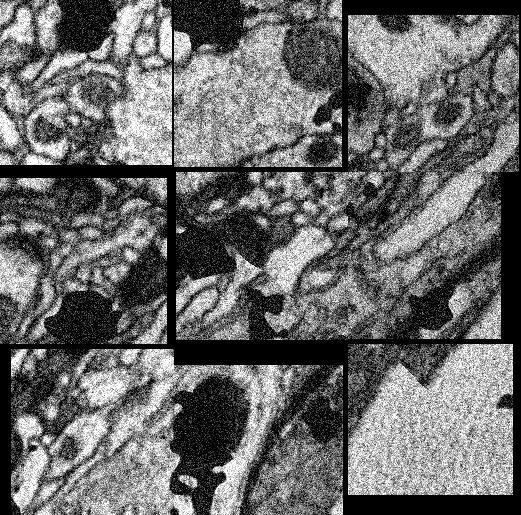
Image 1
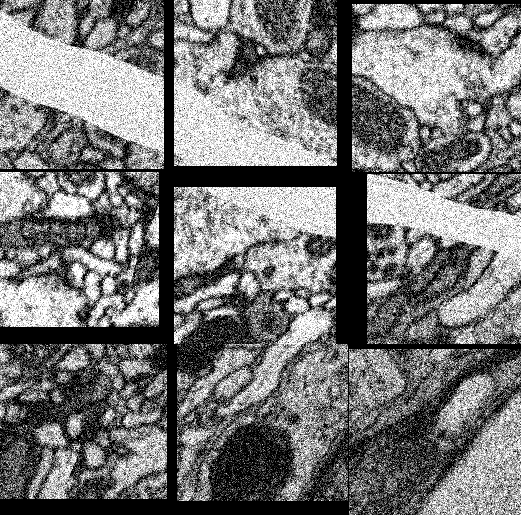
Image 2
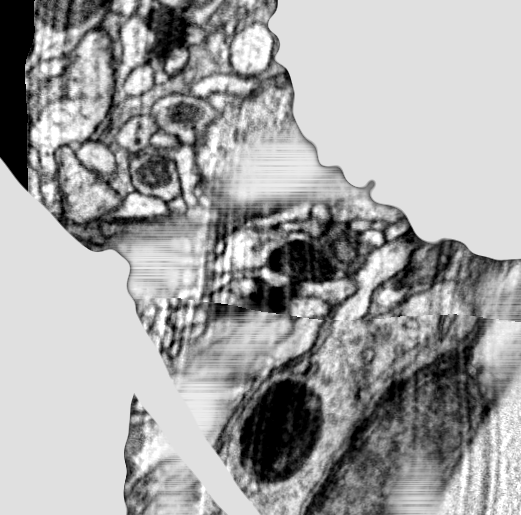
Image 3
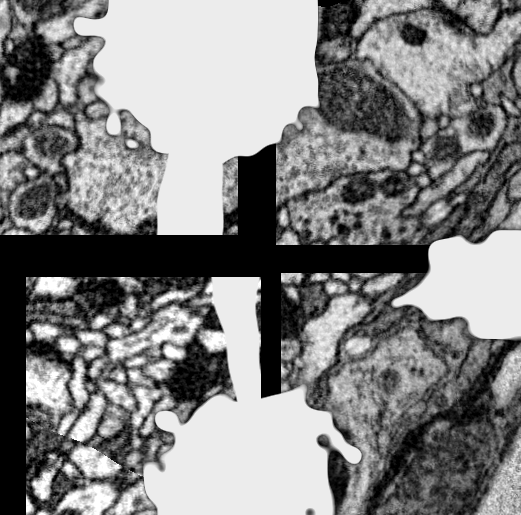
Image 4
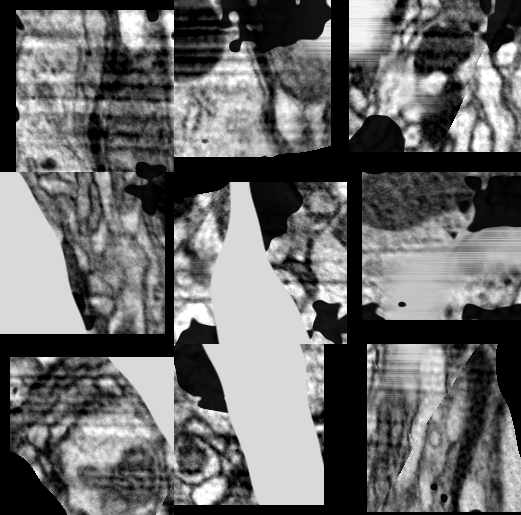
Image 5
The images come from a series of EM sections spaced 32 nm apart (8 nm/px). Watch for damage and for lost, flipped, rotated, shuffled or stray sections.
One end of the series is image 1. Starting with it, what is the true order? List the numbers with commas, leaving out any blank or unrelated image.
1, 4, 5, 2, 3

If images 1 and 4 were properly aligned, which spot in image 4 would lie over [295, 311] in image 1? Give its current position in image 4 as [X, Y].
[374, 399]

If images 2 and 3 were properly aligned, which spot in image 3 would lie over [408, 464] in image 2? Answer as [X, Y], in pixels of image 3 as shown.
[450, 399]

